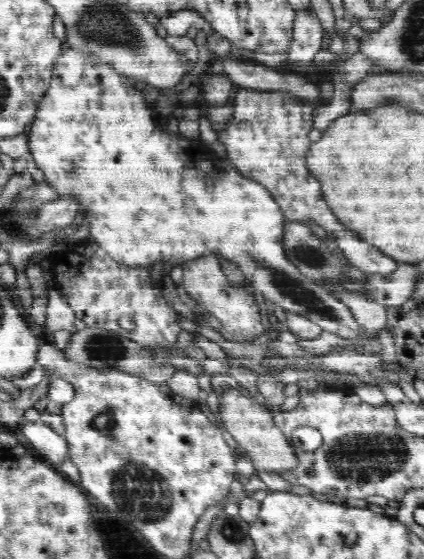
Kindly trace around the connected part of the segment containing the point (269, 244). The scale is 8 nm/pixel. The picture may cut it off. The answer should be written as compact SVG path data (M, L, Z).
M69 41L62 43L62 51L55 61L55 67L50 79L50 86L48 91L39 103L38 111L34 117L33 123L27 129L25 137L29 140L29 151L35 163L39 167L45 169L45 183L49 185L50 189L57 190L57 194L62 196L75 196L81 199L81 205L89 211L87 221L89 221L89 229L91 229L91 237L93 241L99 241L109 257L113 258L117 263L123 263L126 266L137 267L137 265L153 265L157 261L167 261L168 263L175 263L175 261L192 261L192 259L203 256L203 253L219 253L221 257L233 261L235 265L241 269L246 277L246 281L251 281L250 285L257 291L263 294L264 299L280 308L281 312L292 312L303 317L309 318L315 325L318 325L322 331L338 335L345 341L355 341L360 343L360 348L357 352L372 353L377 357L381 357L383 351L383 343L375 341L377 337L363 340L363 329L353 317L349 307L343 304L340 300L335 298L333 294L323 290L321 285L316 285L313 280L310 280L304 272L297 269L296 264L293 264L288 259L287 253L284 251L284 223L287 221L284 218L284 212L280 208L280 204L276 202L275 196L271 194L264 184L259 181L245 177L244 173L237 172L233 168L233 163L229 161L221 161L219 157L215 157L215 152L211 147L203 145L201 141L191 141L185 139L181 135L165 135L159 127L159 123L153 119L151 109L147 107L143 95L139 91L133 89L135 81L131 81L131 77L122 75L116 67L112 67L108 61L100 59L94 53L86 53L80 49L74 49L69 45Z

